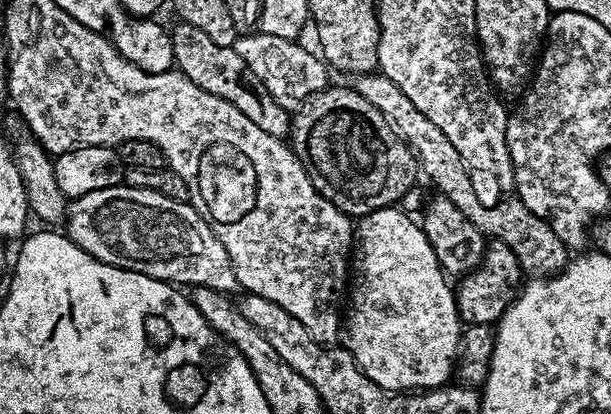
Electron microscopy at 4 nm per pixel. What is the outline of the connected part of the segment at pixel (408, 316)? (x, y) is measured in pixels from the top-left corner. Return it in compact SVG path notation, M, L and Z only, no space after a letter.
M397 205L380 207L378 211L372 211L370 215L362 215L355 223L355 270L351 275L351 295L357 300L353 303L353 312L348 312L347 326L344 328L343 343L349 352L353 355L353 360L359 364L361 371L375 385L379 385L384 391L394 393L416 393L418 391L427 391L434 387L443 387L450 382L451 376L455 371L455 360L457 358L457 349L461 346L461 333L463 324L461 318L457 316L457 296L454 288L449 287L450 280L444 271L441 270L439 261L431 249L431 245L425 236L425 230L421 228L420 222L410 212Z

